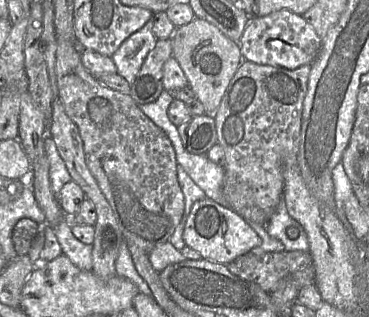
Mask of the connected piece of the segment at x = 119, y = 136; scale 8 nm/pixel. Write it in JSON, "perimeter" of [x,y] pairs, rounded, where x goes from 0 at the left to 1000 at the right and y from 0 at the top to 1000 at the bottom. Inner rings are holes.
{"perimeter":[[[146,82],[144,120],[152,139],[157,306],[179,363],[211,401],[233,521],[309,675],[352,801],[390,795],[404,820],[404,801],[420,779],[458,763],[499,672],[501,631],[480,562],[472,464],[447,416],[382,350],[350,297],[276,268],[225,208],[209,129],[154,123]]]}

